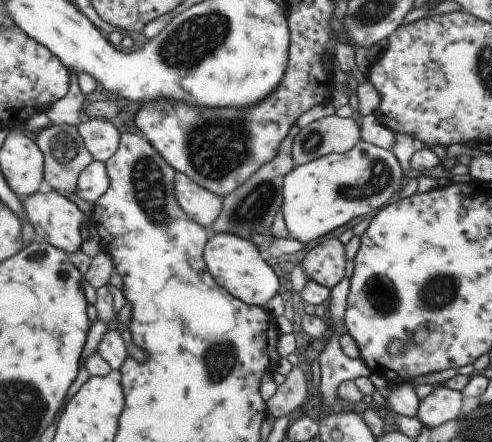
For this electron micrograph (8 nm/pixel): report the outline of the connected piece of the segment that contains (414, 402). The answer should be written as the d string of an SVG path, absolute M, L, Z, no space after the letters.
M372 373L369 378L376 391L388 400L388 405L394 413L406 416L406 418L416 418L416 412L419 408L419 396L418 392L414 390L414 386L412 386L413 382L397 384L396 390L390 390L386 386L389 382L382 376Z

